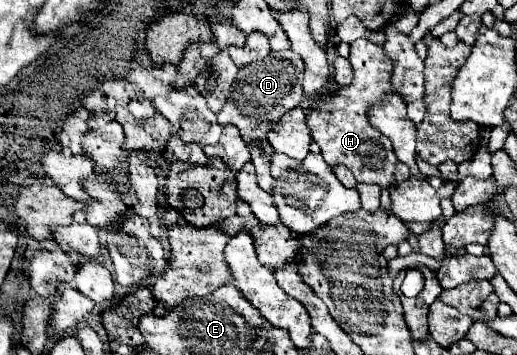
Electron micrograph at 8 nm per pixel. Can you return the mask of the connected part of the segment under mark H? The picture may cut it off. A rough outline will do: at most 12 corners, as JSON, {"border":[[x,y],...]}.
{"border":[[366,39],[350,45],[354,81],[306,115],[328,165],[388,189],[392,141],[368,121],[398,95],[394,63]]}

